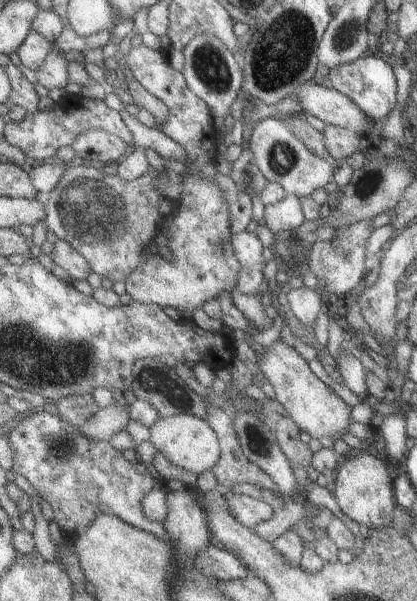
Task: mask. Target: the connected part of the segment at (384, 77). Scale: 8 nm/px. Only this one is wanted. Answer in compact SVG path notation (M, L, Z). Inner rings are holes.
M360 57L355 61L334 67L330 70L329 76L326 77L326 84L329 88L338 91L346 99L350 99L362 113L379 126L383 117L388 116L395 108L397 99L397 79L394 69L384 59L380 57Z

